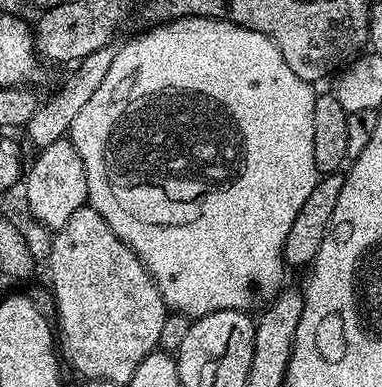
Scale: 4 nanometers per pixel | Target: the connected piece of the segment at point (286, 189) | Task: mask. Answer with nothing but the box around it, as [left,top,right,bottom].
[68,18,320,319]

